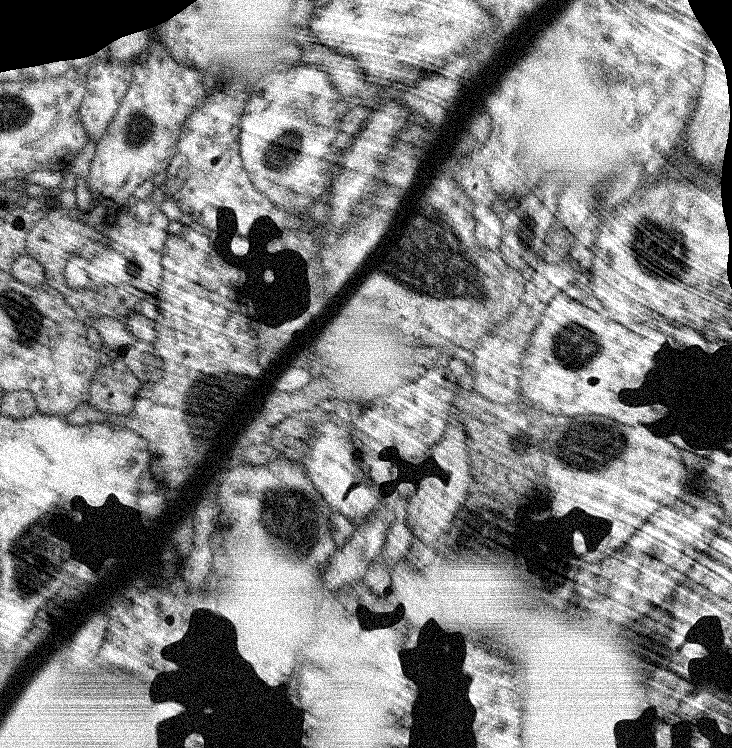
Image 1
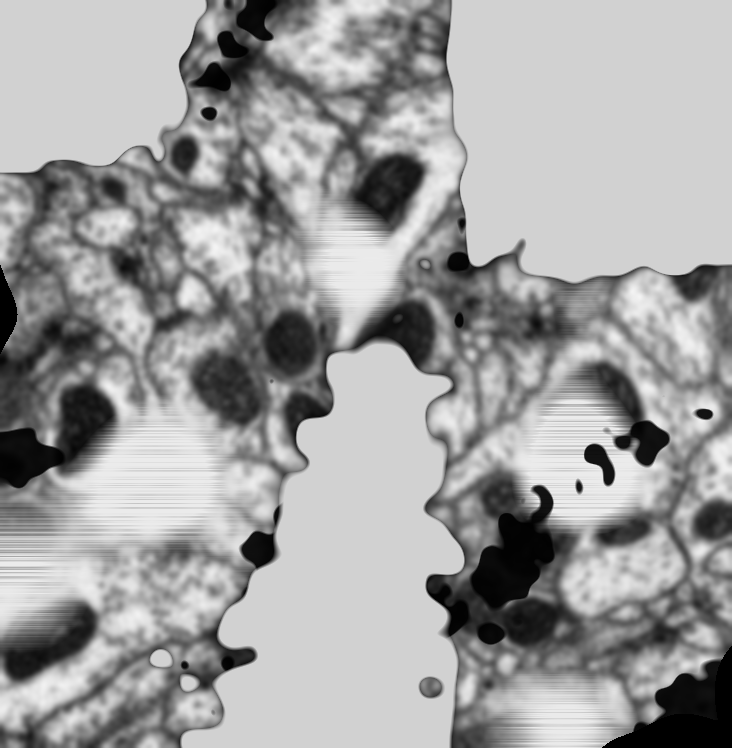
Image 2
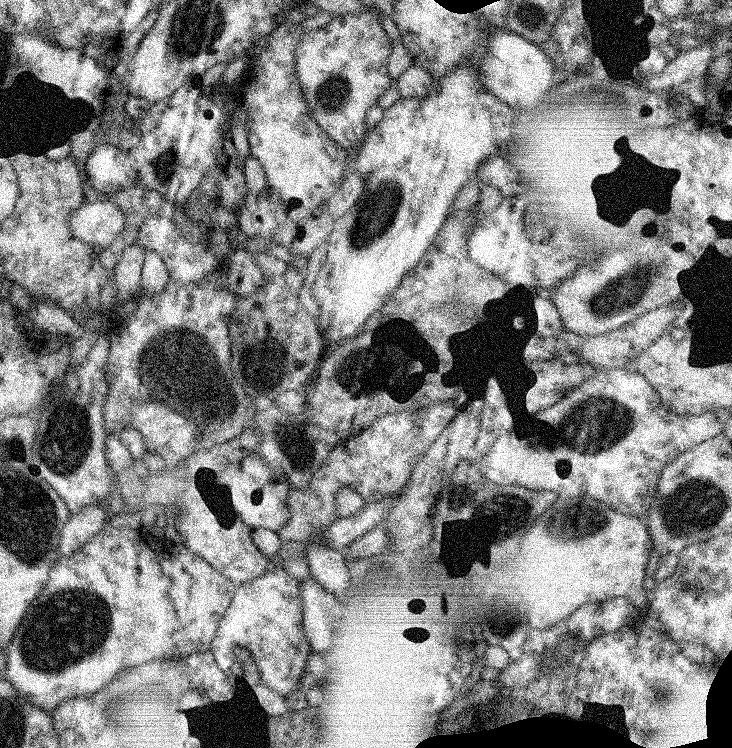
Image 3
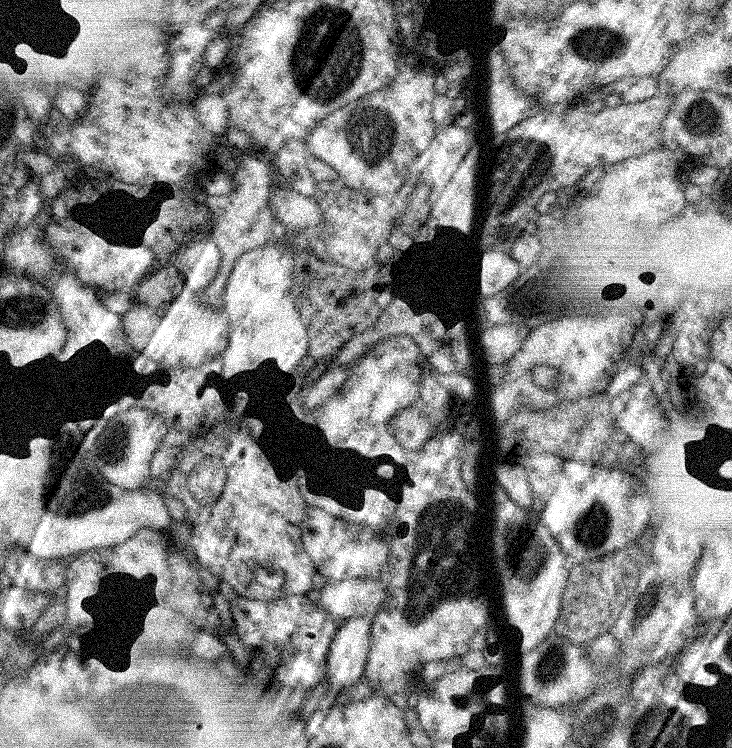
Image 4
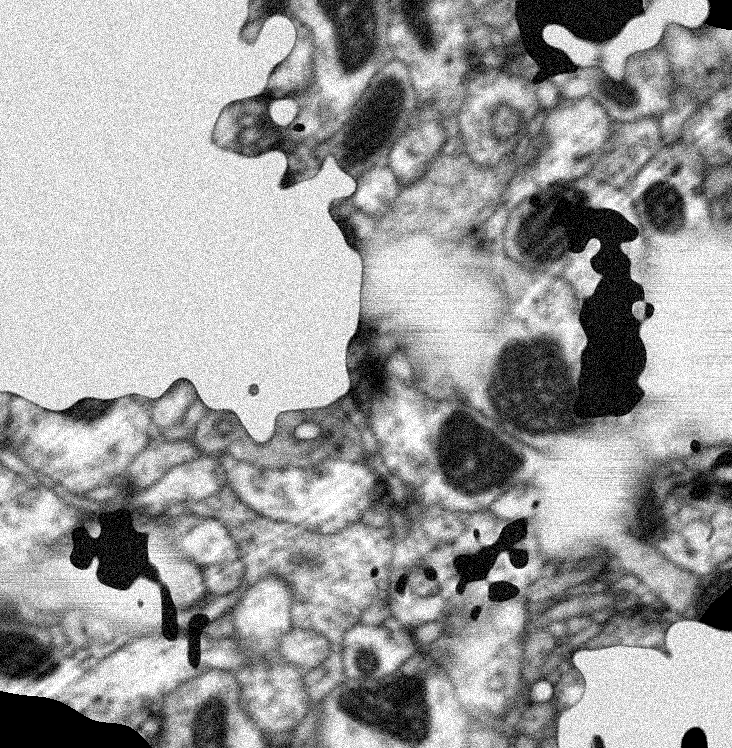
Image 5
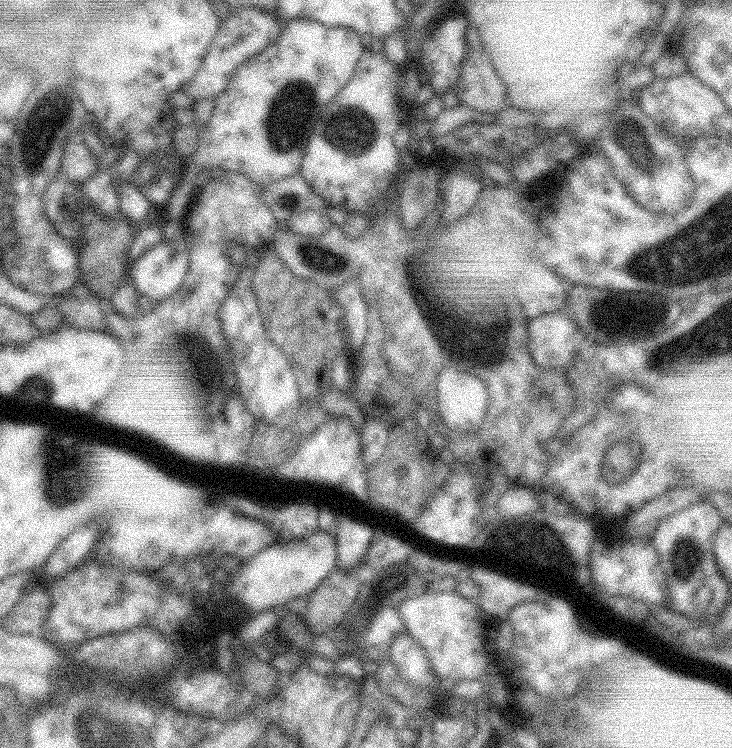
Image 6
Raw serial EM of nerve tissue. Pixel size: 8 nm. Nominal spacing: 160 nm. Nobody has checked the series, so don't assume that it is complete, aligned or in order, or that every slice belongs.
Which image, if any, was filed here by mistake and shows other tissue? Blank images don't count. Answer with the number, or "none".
none

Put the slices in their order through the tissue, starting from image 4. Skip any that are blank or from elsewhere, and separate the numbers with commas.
4, 5, 6, 1, 3, 2

